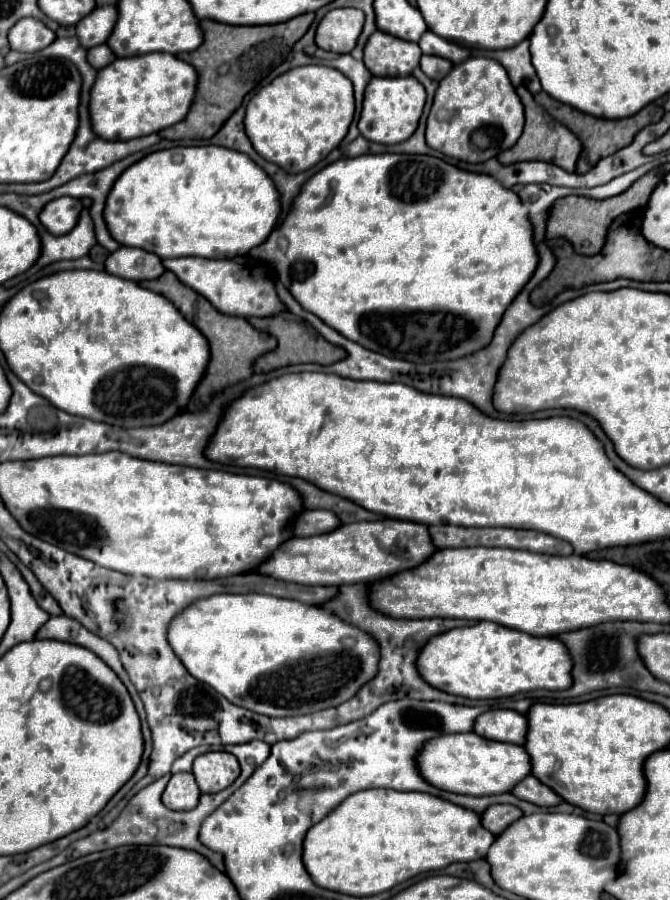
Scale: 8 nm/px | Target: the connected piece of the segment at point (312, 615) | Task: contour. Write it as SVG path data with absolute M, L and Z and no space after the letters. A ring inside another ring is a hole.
M221 593L197 599L191 607L185 607L177 619L171 619L169 643L195 679L207 683L231 703L269 717L305 715L341 705L373 679L379 669L379 645L371 635L343 623L337 615L317 605L261 593Z

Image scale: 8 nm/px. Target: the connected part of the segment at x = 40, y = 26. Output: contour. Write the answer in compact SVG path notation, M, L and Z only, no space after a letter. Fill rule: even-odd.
M25 17L17 21L9 31L9 45L15 51L33 53L43 47L47 47L51 41L55 41L55 33L39 19Z

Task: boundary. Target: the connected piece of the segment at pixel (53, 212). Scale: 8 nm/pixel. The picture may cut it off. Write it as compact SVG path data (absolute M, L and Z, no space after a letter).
M59 197L59 199L53 199L51 203L47 203L41 209L39 221L43 223L43 227L49 233L53 233L53 235L65 235L65 233L69 233L75 227L81 209L83 207L81 207L79 199Z

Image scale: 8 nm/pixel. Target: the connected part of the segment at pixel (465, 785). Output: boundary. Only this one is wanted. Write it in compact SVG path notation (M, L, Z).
M451 733L439 735L423 743L423 751L417 755L419 773L433 787L461 793L461 795L497 795L511 791L523 777L531 773L529 755L521 745L499 743L479 737L477 733Z

